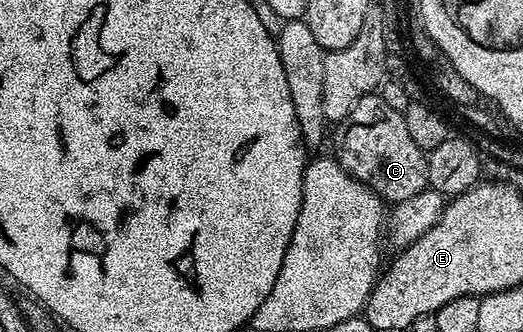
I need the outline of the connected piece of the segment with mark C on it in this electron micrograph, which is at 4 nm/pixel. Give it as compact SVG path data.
M368 93L354 112L335 127L336 151L334 157L352 178L370 187L385 203L395 204L413 197L428 186L428 160L425 151L414 144L401 111L390 108L379 93Z

